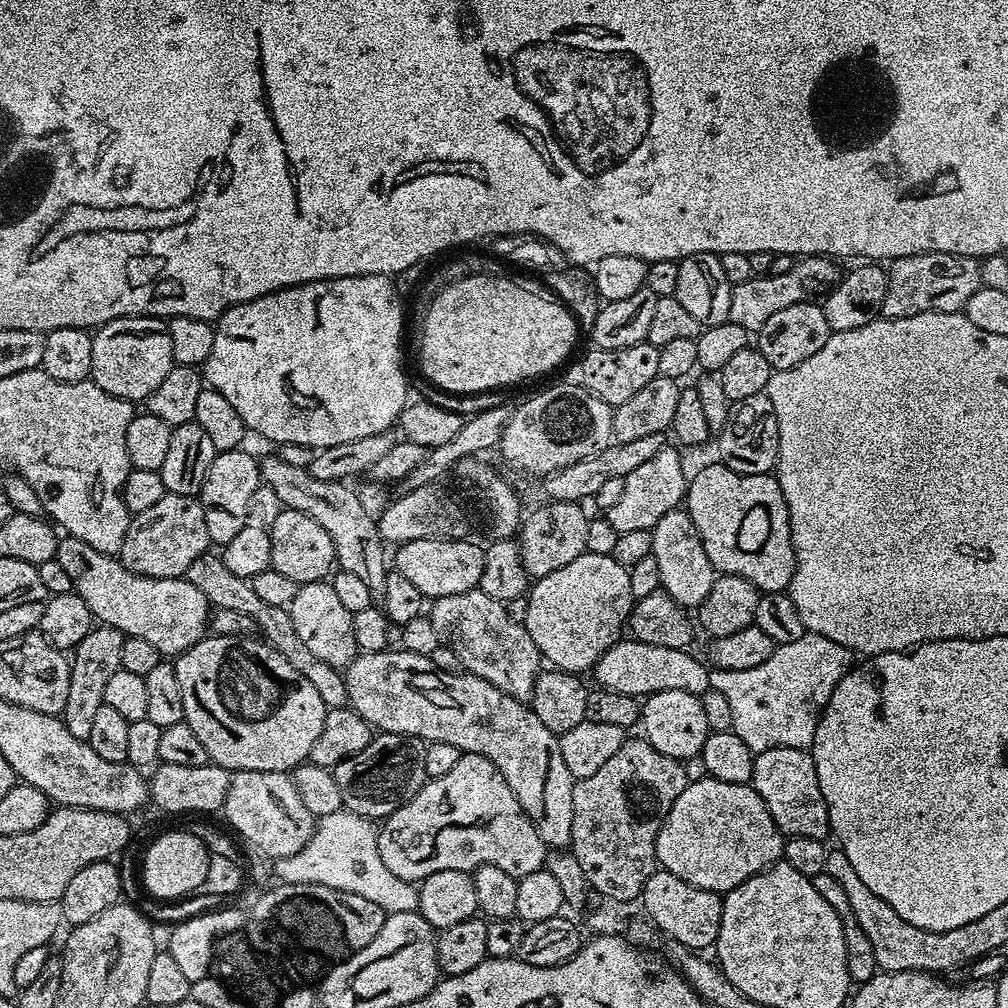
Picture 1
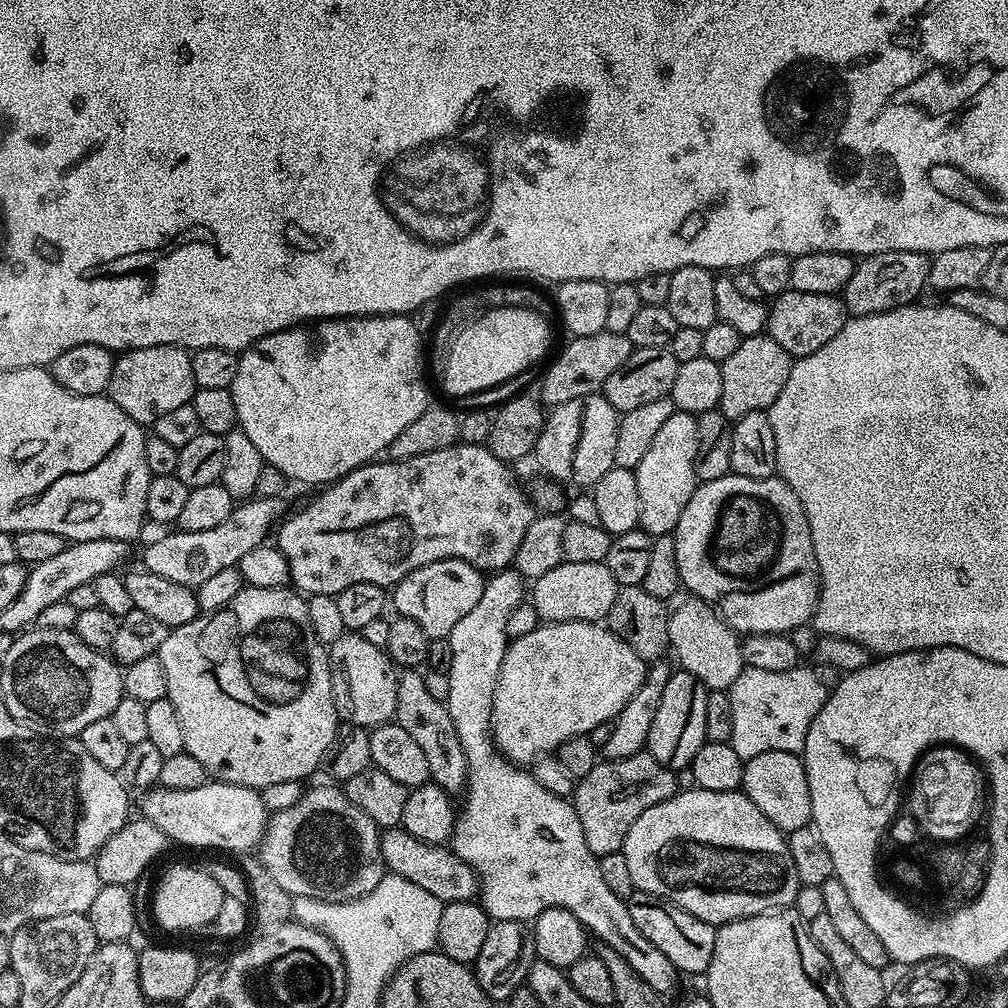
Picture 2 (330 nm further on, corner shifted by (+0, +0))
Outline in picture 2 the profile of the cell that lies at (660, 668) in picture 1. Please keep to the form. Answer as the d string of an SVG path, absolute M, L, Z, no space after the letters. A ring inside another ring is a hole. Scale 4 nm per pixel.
M571 620L561 624L541 623L540 627L512 640L498 670L498 682L492 707L492 739L500 753L517 766L528 766L541 754L555 753L565 740L587 736L594 726L615 720L634 698L646 675L646 661L638 658L622 638L614 635L603 623Z

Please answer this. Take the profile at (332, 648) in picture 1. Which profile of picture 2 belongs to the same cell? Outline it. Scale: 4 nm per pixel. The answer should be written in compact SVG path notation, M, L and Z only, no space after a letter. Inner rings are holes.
M358 634L340 636L327 649L328 669L332 672L332 697L337 717L353 728L377 728L380 724L389 723L395 717L398 702L398 669L383 648L366 642Z

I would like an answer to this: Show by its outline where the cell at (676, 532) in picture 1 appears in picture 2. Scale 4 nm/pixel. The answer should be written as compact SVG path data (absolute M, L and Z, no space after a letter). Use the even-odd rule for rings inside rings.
M687 598L668 617L668 642L680 659L679 667L694 674L709 690L727 690L740 677L746 665L740 649L742 640L725 624L720 613L704 600Z

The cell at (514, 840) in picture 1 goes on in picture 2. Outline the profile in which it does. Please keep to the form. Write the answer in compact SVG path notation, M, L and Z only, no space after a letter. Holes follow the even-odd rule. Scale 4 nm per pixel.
M501 570L491 573L485 579L482 598L478 598L478 603L446 637L452 651L452 665L447 672L450 694L446 703L468 763L468 787L462 796L464 809L459 809L456 825L452 828L450 847L479 876L479 895L489 921L532 922L547 908L570 910L570 914L574 914L574 918L578 918L578 922L582 922L584 929L599 943L618 950L618 954L626 958L626 962L630 962L634 971L642 974L642 978L646 978L646 982L650 982L656 992L668 994L678 979L676 967L670 958L666 958L666 954L662 954L662 950L658 950L658 946L654 946L654 942L650 942L650 938L646 938L646 934L642 934L642 930L638 930L638 926L634 926L634 918L630 918L626 900L611 893L606 886L600 861L590 846L586 846L586 834L582 834L582 822L576 813L575 803L558 794L550 794L550 790L546 790L532 777L531 771L507 760L492 739L492 707L498 670L510 643L510 637L506 634L506 618L510 618L514 606L521 604L525 596L526 581L519 572Z

